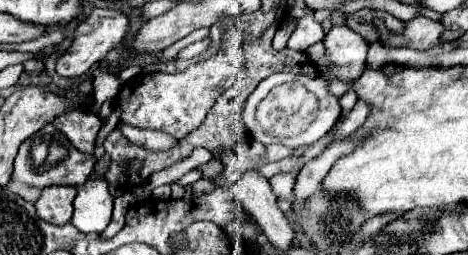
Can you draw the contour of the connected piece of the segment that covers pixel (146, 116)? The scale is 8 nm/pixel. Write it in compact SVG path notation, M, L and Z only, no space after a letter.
M232 24L226 26L226 30L222 32L222 46L214 56L200 60L198 64L192 64L184 72L176 74L150 72L150 74L140 74L134 80L126 82L116 98L116 104L122 108L120 120L138 128L164 130L172 134L176 140L184 138L204 122L216 98L233 84L237 72L244 68L246 60L242 44L244 44L244 26Z

